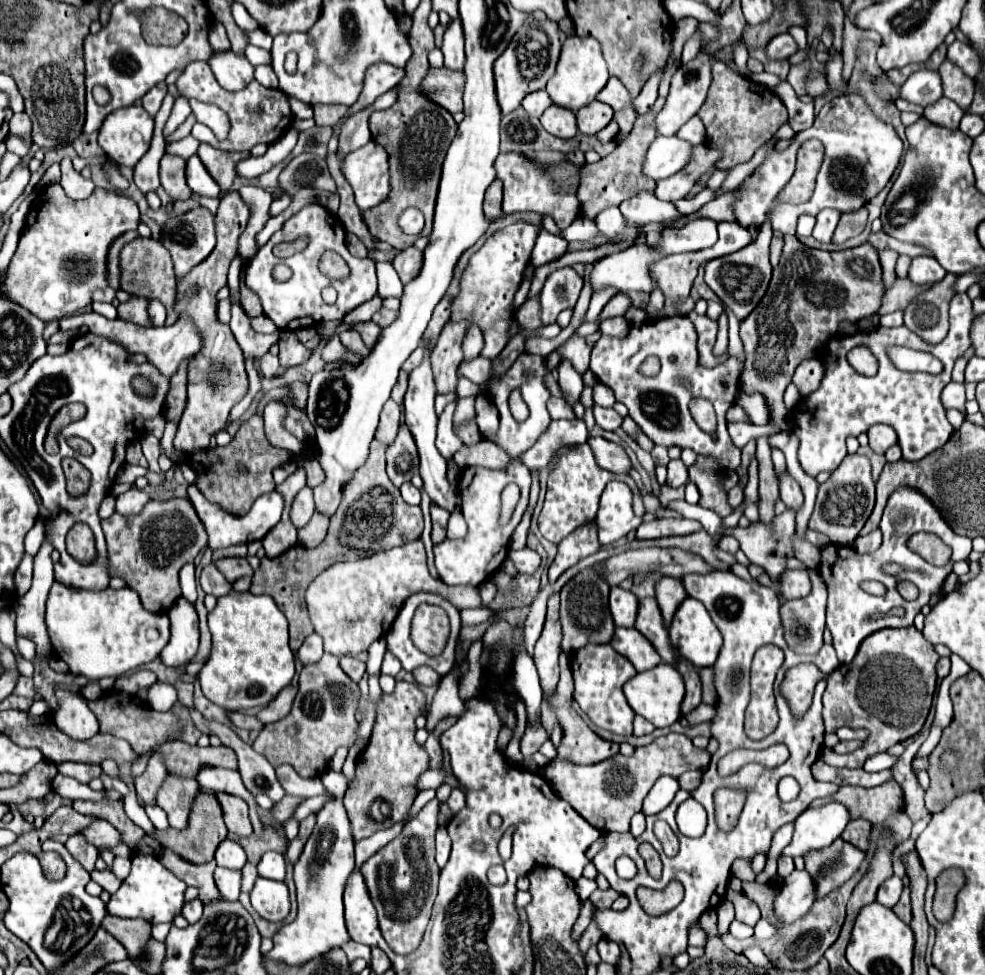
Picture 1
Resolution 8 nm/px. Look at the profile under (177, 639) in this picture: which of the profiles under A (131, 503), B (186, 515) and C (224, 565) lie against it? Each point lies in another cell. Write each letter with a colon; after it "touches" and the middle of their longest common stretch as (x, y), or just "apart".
A: apart
B: touches (173, 603)
C: apart

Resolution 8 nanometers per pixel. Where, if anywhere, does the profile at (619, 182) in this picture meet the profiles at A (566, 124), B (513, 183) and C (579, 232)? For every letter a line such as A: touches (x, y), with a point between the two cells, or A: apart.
A: apart
B: touches (576, 193)
C: touches (586, 217)

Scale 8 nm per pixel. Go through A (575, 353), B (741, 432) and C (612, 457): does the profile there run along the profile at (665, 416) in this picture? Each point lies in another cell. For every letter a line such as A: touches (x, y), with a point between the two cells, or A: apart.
A: touches (589, 358)
B: touches (730, 437)
C: apart

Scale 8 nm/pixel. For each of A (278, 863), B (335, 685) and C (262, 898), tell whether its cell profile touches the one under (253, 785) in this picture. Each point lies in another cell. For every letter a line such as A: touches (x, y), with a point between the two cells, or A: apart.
A: apart
B: touches (262, 755)
C: apart

